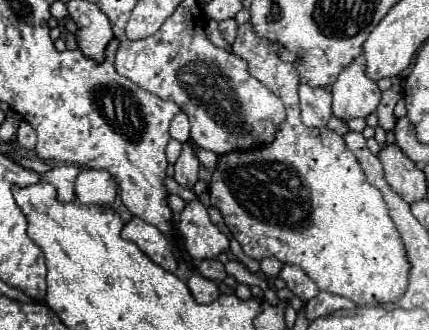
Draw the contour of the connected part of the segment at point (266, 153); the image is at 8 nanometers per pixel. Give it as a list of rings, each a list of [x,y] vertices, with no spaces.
[[[244,23],[238,27],[232,53],[244,59],[248,63],[248,73],[276,93],[286,107],[286,121],[276,131],[272,143],[264,143],[244,153],[230,151],[222,155],[210,179],[212,205],[220,209],[234,239],[242,245],[242,251],[258,261],[274,255],[282,263],[292,263],[312,277],[322,291],[348,297],[358,305],[398,301],[408,287],[410,265],[406,261],[400,235],[388,215],[382,193],[366,181],[360,163],[346,147],[342,135],[326,127],[306,127],[300,121],[300,75],[292,63],[284,63],[278,57],[280,45],[276,41],[258,37],[252,29],[252,23]]]

